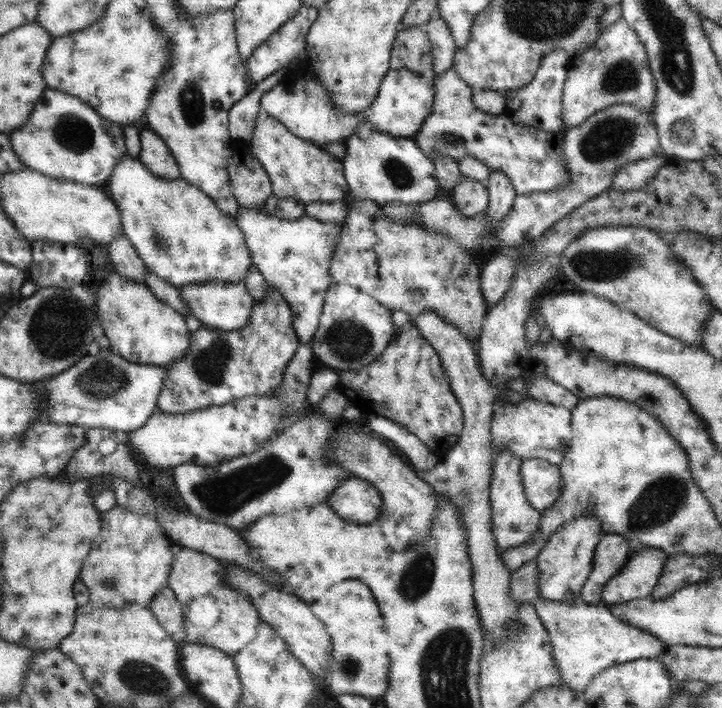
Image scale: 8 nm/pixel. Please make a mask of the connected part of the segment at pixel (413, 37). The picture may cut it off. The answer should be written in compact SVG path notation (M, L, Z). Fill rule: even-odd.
M421 27L400 29L393 42L390 66L392 69L405 68L428 79L434 77L431 42Z

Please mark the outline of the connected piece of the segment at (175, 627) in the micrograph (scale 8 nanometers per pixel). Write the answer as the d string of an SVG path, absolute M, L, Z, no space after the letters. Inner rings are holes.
M166 586L160 590L148 608L168 634L176 638L183 636L182 621L184 616L182 607L172 589Z

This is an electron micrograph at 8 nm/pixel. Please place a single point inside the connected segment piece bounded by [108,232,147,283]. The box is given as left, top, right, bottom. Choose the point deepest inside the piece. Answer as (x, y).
(127, 263)

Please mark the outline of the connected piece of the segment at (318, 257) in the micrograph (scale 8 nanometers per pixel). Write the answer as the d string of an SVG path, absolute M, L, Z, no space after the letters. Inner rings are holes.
M245 206L239 207L234 220L266 284L273 286L288 303L300 345L309 344L319 327L325 294L332 283L331 260L344 224L325 223L306 215L296 220L282 220L266 215L261 208Z

